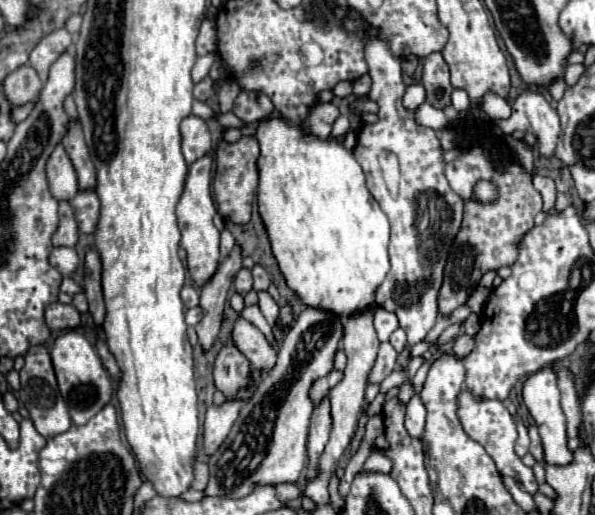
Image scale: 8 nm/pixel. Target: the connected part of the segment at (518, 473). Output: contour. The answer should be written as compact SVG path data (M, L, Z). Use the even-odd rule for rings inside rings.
M462 389L460 397L458 397L458 417L460 417L460 423L464 427L464 431L476 441L480 443L486 453L494 459L500 475L504 477L512 477L520 483L520 487L530 493L530 495L536 495L538 491L538 483L534 479L534 473L530 467L526 467L522 463L522 459L514 453L514 443L518 439L518 433L516 433L516 425L514 425L514 419L512 415L508 413L508 409L504 407L502 401L496 401L496 399L482 399L482 401L476 401L468 389Z

